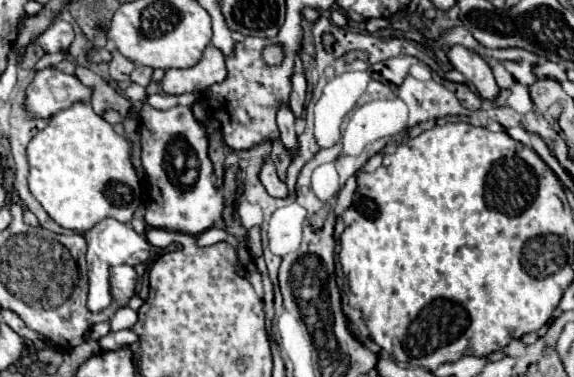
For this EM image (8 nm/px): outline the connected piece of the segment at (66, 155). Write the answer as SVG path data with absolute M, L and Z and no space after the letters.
M75 102L57 112L49 126L29 142L27 158L31 194L67 230L83 234L103 218L131 220L141 204L141 184L137 186L129 142L95 114L89 102Z

